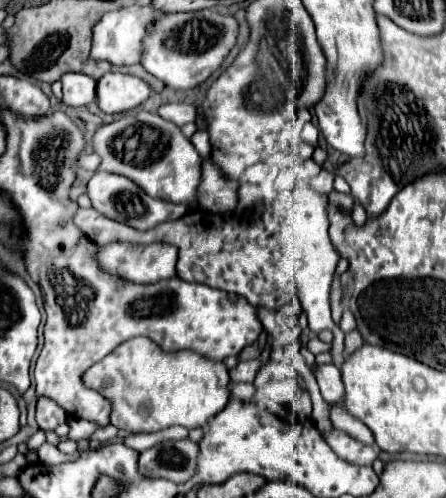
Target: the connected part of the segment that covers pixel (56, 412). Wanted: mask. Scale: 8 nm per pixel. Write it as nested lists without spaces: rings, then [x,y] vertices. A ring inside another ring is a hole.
[[[39,398],[37,402],[37,424],[41,430],[55,430],[59,424],[67,422],[65,410],[57,408],[57,404],[49,398]]]

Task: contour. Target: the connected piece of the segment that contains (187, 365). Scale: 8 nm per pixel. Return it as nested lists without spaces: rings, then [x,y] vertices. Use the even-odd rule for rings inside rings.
[[[139,336],[131,338],[125,344],[117,346],[109,356],[105,356],[101,362],[93,364],[85,376],[83,384],[87,388],[93,388],[101,392],[111,404],[111,424],[129,430],[129,432],[157,432],[169,426],[185,426],[185,428],[197,428],[205,426],[211,416],[221,412],[221,408],[229,402],[229,372],[223,362],[209,360],[197,352],[161,352],[157,344],[153,344],[149,338]]]

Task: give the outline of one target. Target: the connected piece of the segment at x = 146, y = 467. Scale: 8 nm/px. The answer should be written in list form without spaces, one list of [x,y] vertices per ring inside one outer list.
[[[167,440],[139,452],[139,474],[145,478],[165,478],[187,482],[195,472],[197,444],[191,440]]]

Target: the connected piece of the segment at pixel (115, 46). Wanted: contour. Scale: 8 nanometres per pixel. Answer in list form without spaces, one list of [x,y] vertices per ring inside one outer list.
[[[131,6],[115,12],[105,12],[101,20],[97,20],[97,26],[93,26],[91,32],[91,58],[93,60],[107,60],[115,66],[129,66],[129,64],[139,64],[141,58],[141,42],[145,36],[145,26],[153,22],[159,12],[155,12],[151,6]]]

